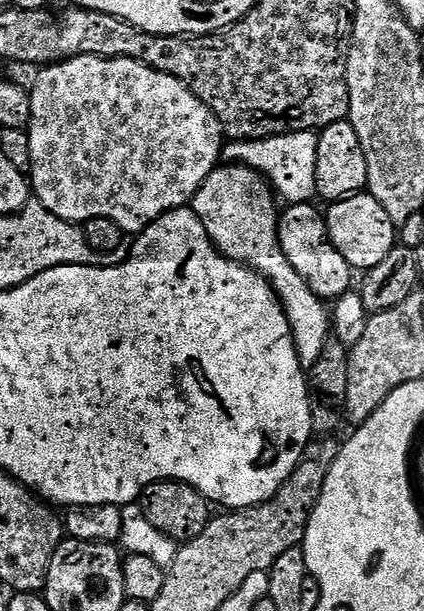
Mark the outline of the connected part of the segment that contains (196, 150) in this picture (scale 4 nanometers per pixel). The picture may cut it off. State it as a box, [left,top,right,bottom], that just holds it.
[27,55,225,233]

